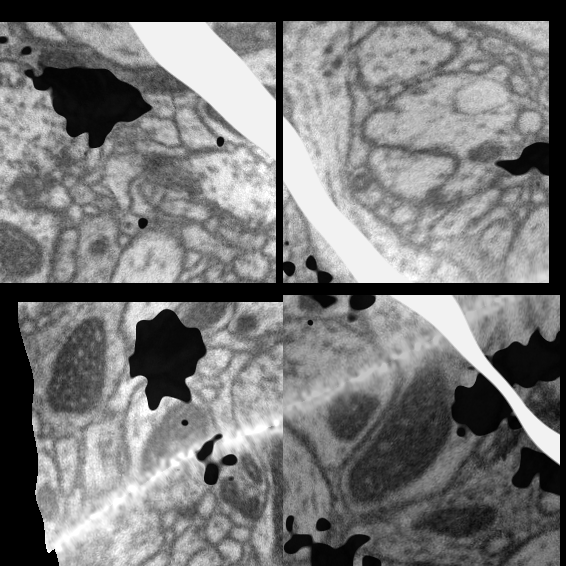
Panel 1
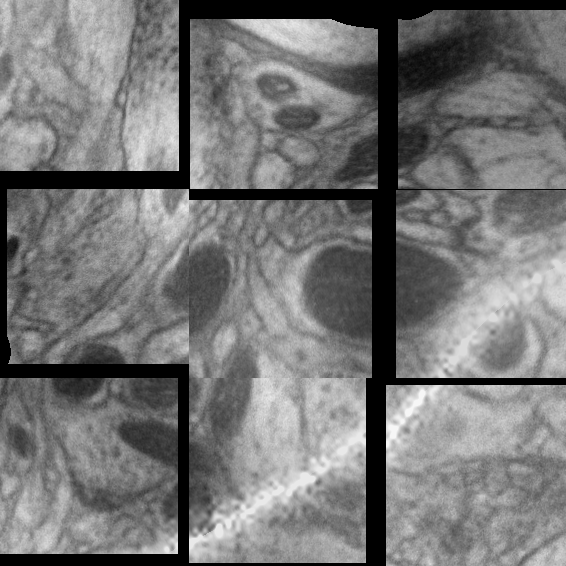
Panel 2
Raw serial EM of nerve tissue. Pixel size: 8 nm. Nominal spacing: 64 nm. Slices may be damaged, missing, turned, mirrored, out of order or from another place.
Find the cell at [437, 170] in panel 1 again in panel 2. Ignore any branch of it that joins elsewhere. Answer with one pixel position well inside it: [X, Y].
[440, 172]

